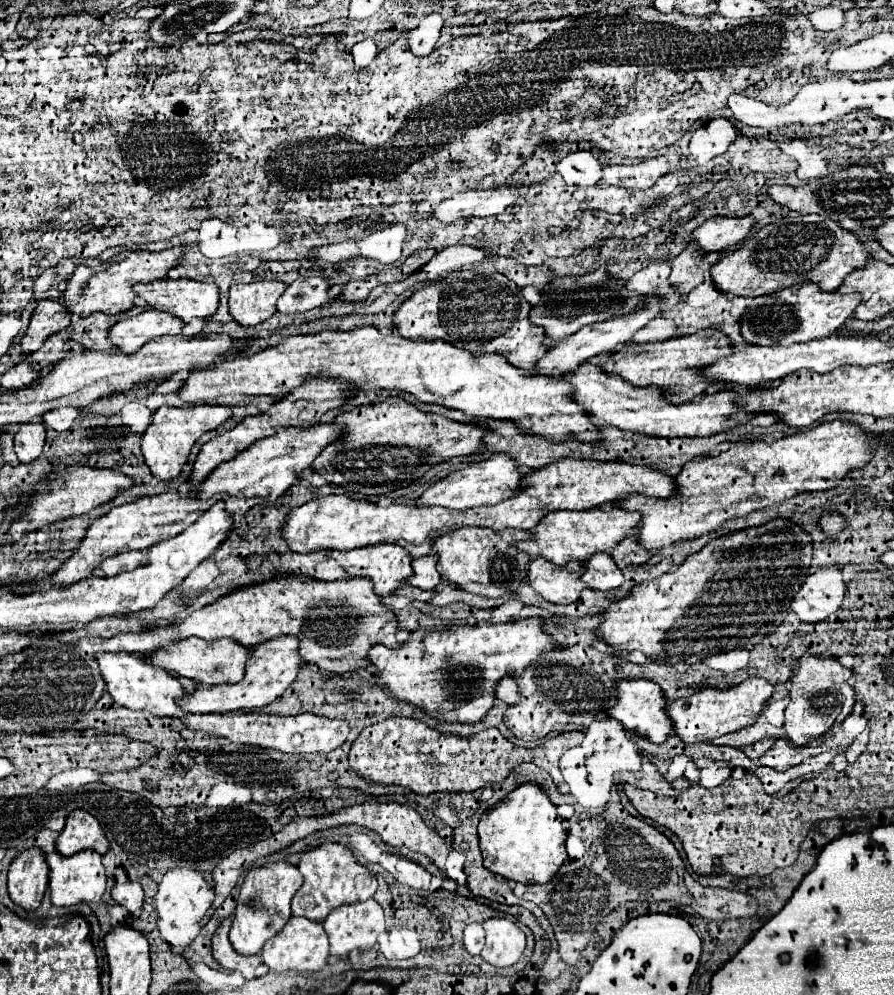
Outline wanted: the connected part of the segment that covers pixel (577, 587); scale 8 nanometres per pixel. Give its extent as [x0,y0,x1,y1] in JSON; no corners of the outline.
[525,558,587,604]

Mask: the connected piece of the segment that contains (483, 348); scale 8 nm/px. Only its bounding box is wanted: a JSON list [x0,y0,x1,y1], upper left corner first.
[393,272,547,368]

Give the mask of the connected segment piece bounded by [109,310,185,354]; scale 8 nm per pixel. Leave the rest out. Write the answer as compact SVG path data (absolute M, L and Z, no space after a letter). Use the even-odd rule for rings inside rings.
M145 310L139 316L117 322L111 328L109 336L111 342L117 346L115 350L133 354L143 344L159 336L179 336L183 332L183 326L185 322L177 320L177 316L169 316L167 312L157 312L157 310Z

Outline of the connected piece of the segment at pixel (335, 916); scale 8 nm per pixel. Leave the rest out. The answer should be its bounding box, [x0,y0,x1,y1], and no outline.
[323,900,385,958]

